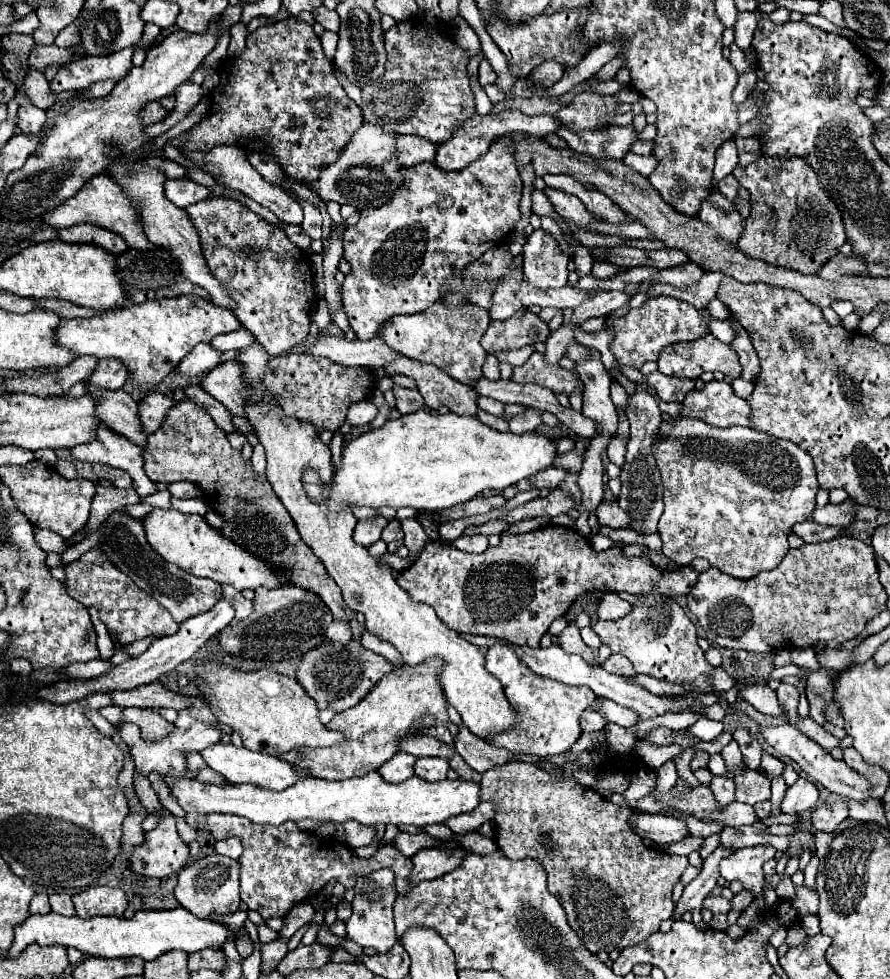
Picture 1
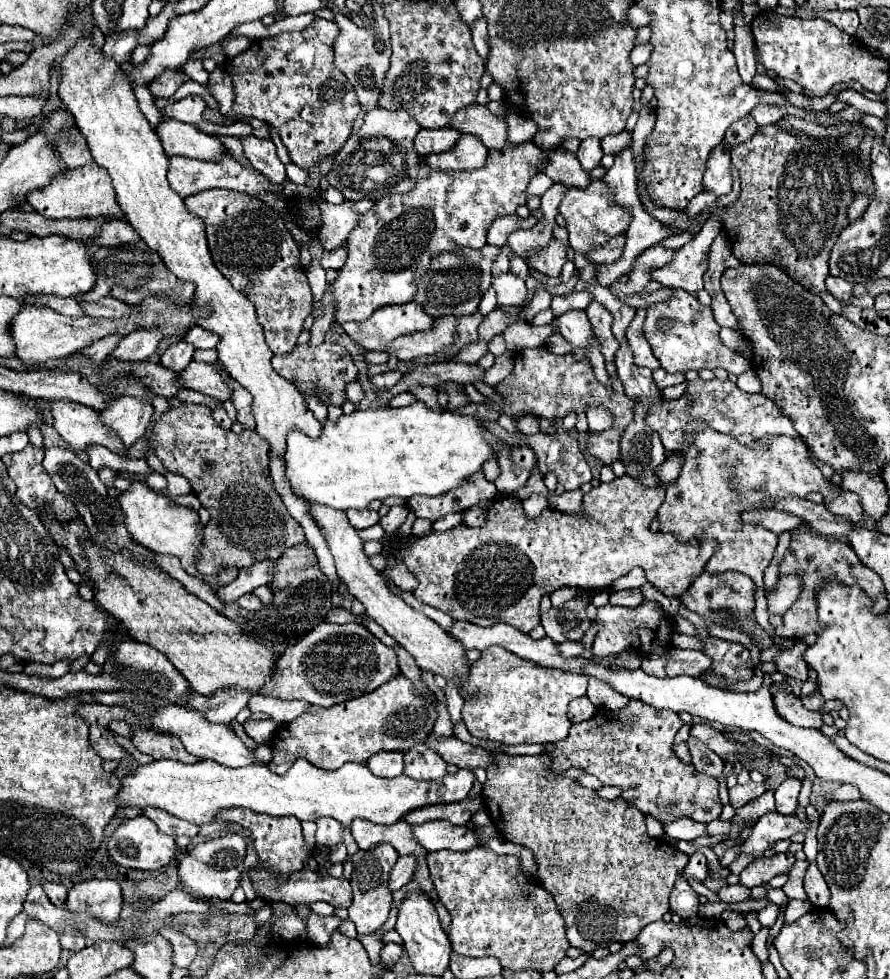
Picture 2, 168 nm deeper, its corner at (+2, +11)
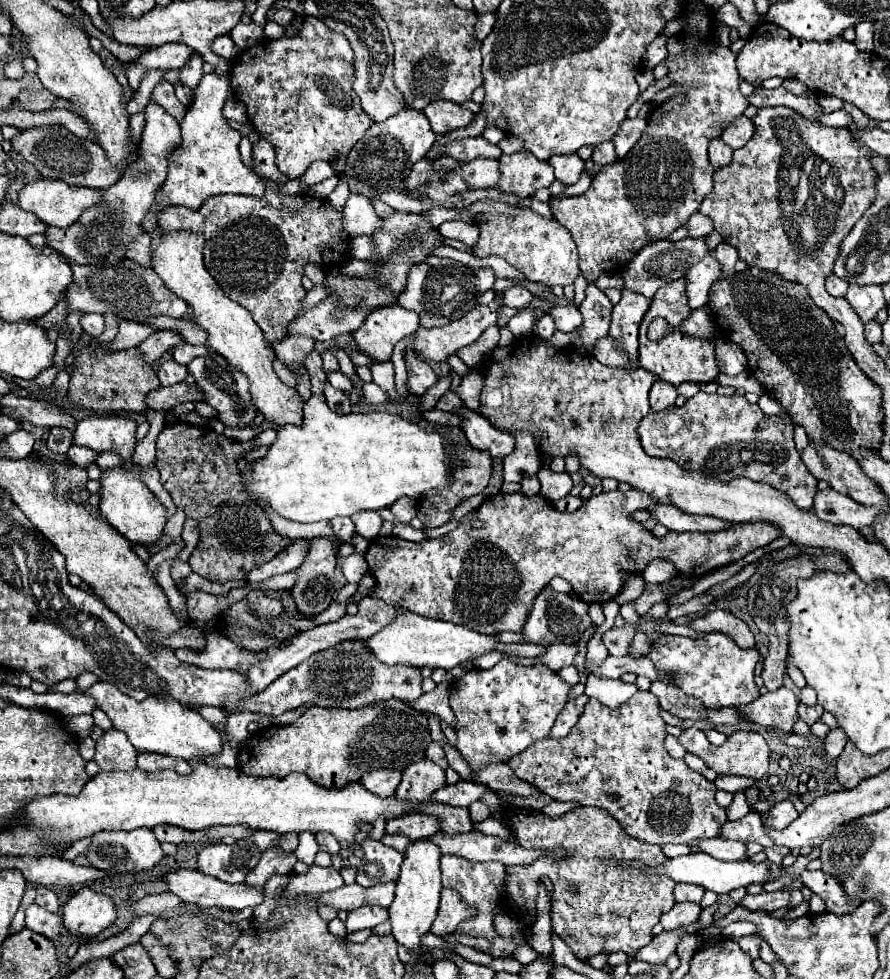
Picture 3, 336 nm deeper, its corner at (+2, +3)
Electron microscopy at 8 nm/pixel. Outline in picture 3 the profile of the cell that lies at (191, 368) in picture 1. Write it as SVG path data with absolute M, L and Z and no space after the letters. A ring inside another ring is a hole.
M171 358L171 360L165 360L165 362L159 366L157 376L159 376L159 380L161 380L163 386L173 386L173 384L183 382L183 380L187 378L187 368Z

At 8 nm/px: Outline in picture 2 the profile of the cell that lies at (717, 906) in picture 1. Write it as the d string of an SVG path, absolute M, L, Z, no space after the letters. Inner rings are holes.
M735 884L735 886L721 888L717 894L723 902L743 902L743 900L751 898L751 888L743 886L743 884Z

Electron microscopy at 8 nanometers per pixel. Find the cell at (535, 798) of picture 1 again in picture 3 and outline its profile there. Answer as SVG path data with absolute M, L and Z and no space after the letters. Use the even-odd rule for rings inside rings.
M581 806L557 818L525 808L507 808L503 816L507 828L523 848L563 848L567 852L561 860L541 856L531 868L539 880L547 876L553 882L553 932L577 958L589 960L591 956L617 950L635 954L651 942L651 930L659 922L659 916L675 906L675 882L655 874L655 868L669 860L659 846L631 838L607 810L595 806ZM627 860L643 862L645 870L625 866Z

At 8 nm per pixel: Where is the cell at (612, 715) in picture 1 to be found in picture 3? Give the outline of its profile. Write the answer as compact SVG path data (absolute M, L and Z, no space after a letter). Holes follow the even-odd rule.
M595 674L587 676L585 682L585 694L589 698L597 698L603 702L603 706L609 706L611 710L619 708L623 702L627 702L633 694L637 692L635 684L625 684L621 680L609 680L609 678L599 678Z

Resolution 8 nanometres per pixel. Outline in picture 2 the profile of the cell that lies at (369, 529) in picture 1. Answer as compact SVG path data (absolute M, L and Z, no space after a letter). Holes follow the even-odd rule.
M347 510L347 518L349 518L349 524L355 530L369 528L369 526L373 526L373 524L379 522L379 514L371 512L371 510Z

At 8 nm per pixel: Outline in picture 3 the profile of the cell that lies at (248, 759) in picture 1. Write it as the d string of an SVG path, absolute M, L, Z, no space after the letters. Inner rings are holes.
M97 682L91 688L83 690L87 696L91 696L97 706L107 712L113 726L127 734L131 744L139 752L157 752L167 754L183 760L207 760L209 756L217 756L223 750L223 742L219 732L207 722L199 712L183 708L173 698L147 698L147 700L135 700L125 694L121 694L113 684Z

